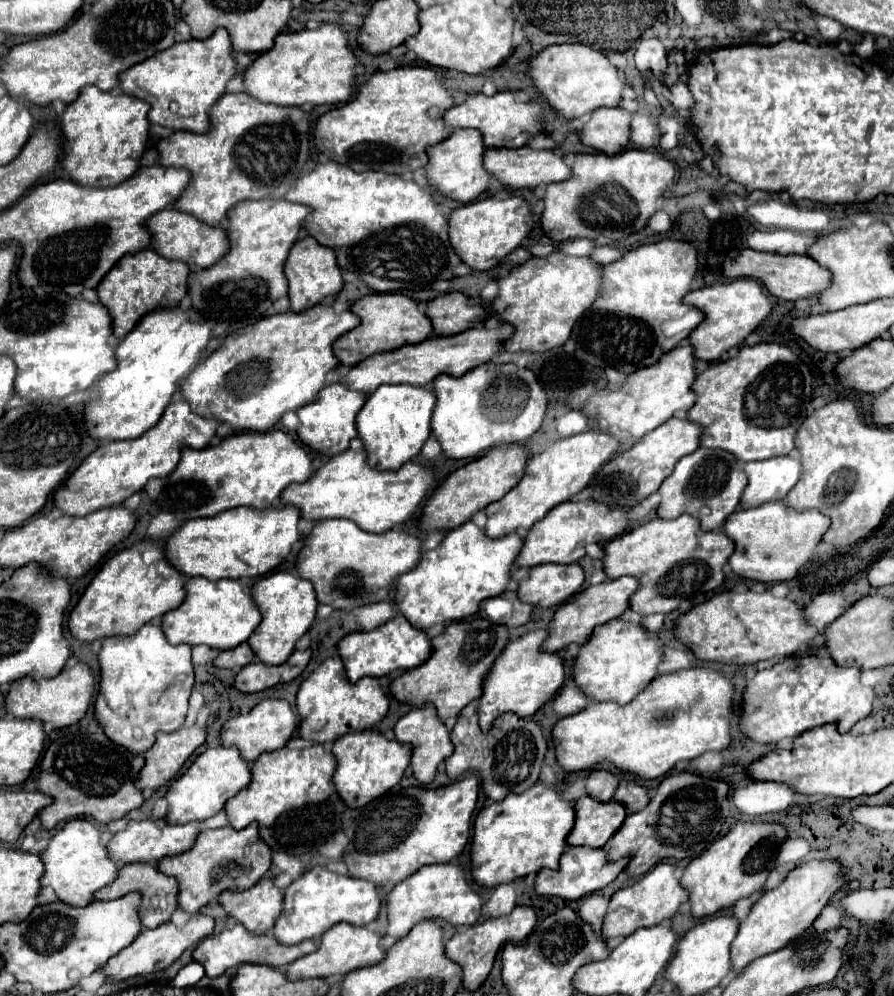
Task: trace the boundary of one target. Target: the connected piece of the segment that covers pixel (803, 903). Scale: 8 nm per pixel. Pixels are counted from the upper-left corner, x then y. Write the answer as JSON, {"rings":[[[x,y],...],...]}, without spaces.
{"rings":[[[811,860],[797,866],[787,874],[787,878],[773,890],[763,892],[753,904],[749,916],[739,924],[739,932],[731,944],[733,974],[741,974],[753,960],[785,948],[793,938],[801,936],[825,908],[829,898],[841,888],[841,868],[835,862]]]}

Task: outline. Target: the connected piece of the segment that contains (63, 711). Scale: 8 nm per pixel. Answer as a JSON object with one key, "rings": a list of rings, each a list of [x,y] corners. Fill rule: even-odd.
{"rings":[[[79,662],[73,668],[61,670],[55,678],[45,678],[39,682],[23,678],[13,682],[5,696],[5,710],[9,716],[21,718],[21,720],[33,718],[33,720],[41,720],[43,724],[51,724],[53,728],[65,728],[79,722],[85,716],[91,704],[93,692],[95,692],[95,678],[91,670]]]}

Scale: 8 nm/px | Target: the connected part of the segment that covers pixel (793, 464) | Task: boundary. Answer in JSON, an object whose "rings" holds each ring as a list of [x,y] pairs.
{"rings":[[[775,456],[769,460],[747,462],[743,472],[747,474],[747,486],[741,504],[743,508],[755,508],[785,498],[801,476],[801,464],[795,456]]]}

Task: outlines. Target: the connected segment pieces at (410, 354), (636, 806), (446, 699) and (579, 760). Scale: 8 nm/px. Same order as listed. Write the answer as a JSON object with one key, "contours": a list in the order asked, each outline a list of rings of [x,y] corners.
{"contours":[[[[499,326],[495,330],[487,328],[471,328],[453,336],[433,336],[423,340],[421,344],[409,344],[405,348],[397,348],[393,352],[381,352],[373,354],[359,364],[351,366],[341,378],[339,384],[343,384],[349,390],[363,392],[365,396],[375,392],[381,384],[411,384],[411,386],[425,386],[439,374],[449,376],[463,376],[463,372],[469,372],[477,364],[489,362],[499,350],[503,340],[507,340],[513,334],[513,326]]],[[[621,780],[613,800],[623,804],[627,808],[627,812],[639,812],[641,808],[645,808],[649,804],[649,794],[643,786],[631,784],[629,780]]],[[[475,618],[471,622],[453,622],[439,636],[435,636],[431,640],[433,652],[431,652],[429,660],[425,660],[421,666],[413,668],[413,670],[403,672],[399,678],[395,678],[389,686],[389,692],[397,702],[409,704],[413,708],[423,706],[423,704],[433,704],[439,718],[445,722],[449,716],[457,716],[471,700],[477,700],[481,696],[481,682],[483,682],[485,674],[489,672],[489,668],[493,666],[499,652],[507,646],[507,640],[509,640],[509,632],[501,624],[493,626],[489,620],[483,620],[483,618]]],[[[689,668],[657,676],[625,706],[591,702],[589,708],[561,718],[551,732],[555,758],[565,772],[581,772],[609,762],[643,780],[665,776],[677,762],[689,762],[705,752],[725,750],[731,744],[731,692],[731,680],[709,668]]]]}

